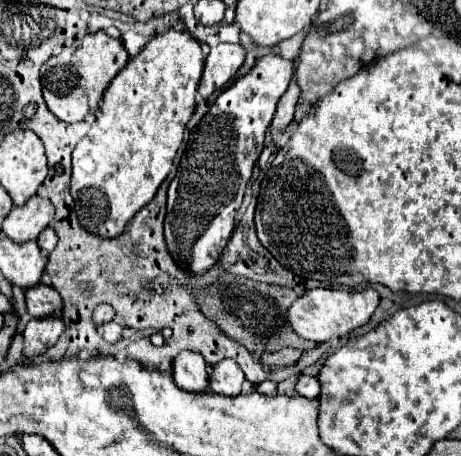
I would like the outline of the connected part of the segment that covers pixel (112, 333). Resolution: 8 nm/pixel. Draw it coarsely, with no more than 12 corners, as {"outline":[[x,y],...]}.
{"outline":[[107,322],[103,338],[107,342],[121,340],[121,326],[117,322]]}

